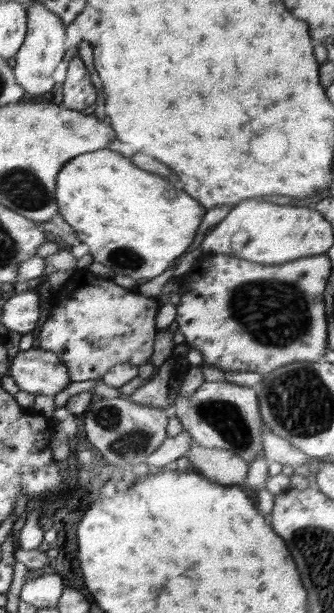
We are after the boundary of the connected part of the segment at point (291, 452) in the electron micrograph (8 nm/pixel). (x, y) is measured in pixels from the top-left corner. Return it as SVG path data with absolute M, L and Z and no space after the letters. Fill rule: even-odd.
M265 426L263 444L265 444L263 454L268 465L273 464L273 462L279 462L279 464L293 468L297 466L309 467L310 456L295 448L289 441L272 434Z

